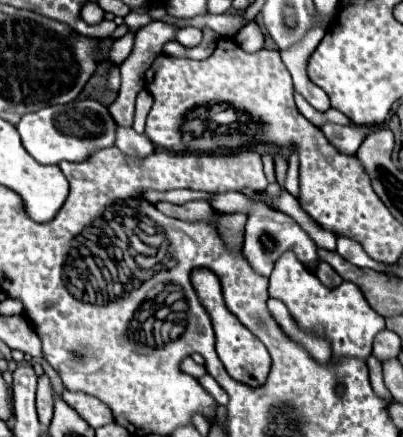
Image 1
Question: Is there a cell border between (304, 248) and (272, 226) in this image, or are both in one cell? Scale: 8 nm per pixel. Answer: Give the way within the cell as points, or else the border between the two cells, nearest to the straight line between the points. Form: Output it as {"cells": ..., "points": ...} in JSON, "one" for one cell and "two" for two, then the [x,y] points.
{"cells":"one","points":[[303,243]]}

